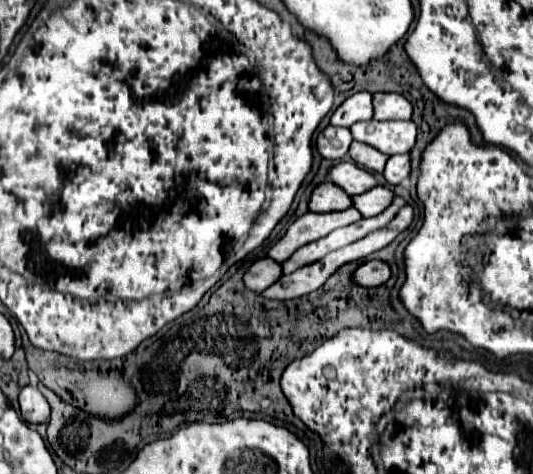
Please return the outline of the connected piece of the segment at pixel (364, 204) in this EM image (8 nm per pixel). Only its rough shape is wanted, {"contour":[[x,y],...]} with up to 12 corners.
{"contour":[[386,186],[354,196],[364,218],[386,210],[394,198]]}

